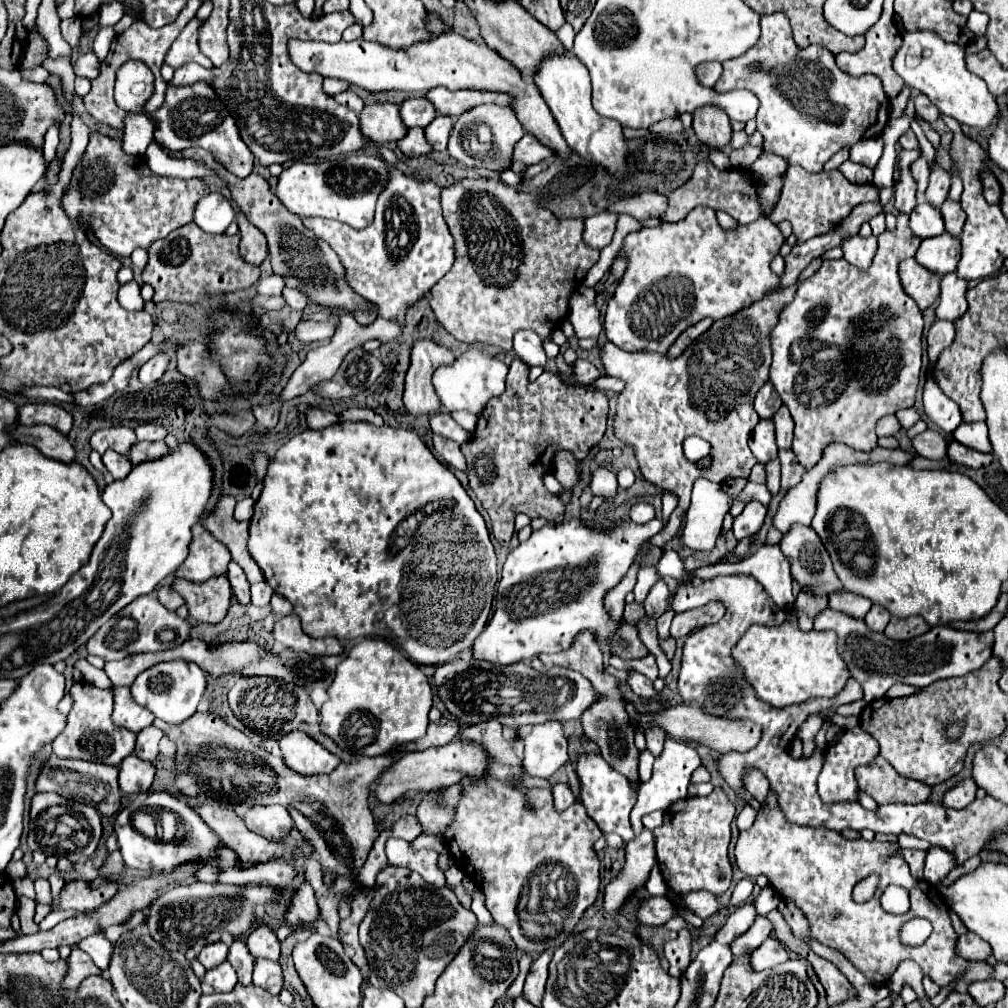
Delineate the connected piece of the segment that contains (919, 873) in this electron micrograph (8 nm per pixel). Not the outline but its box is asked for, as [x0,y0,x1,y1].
[896,848,926,880]

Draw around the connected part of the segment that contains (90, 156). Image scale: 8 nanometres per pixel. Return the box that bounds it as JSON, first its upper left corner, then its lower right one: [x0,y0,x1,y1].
[63,134,209,256]

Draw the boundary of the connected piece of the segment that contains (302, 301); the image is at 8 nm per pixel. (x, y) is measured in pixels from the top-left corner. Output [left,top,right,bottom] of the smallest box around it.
[282,287,307,310]

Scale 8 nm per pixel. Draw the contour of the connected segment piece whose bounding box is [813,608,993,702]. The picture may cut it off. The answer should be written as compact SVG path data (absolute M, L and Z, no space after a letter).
M821 612L815 620L815 630L833 630L837 634L837 650L847 664L851 676L861 684L865 702L873 702L885 696L893 684L911 684L917 688L929 686L937 680L965 676L979 670L993 652L993 632L965 632L951 626L935 626L923 636L907 642L895 642L879 632L871 632L863 620L851 620L841 612Z

